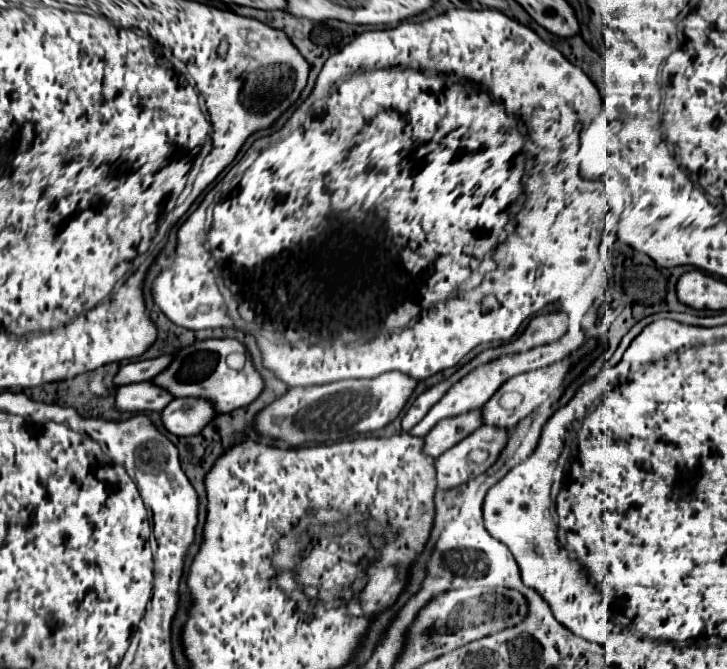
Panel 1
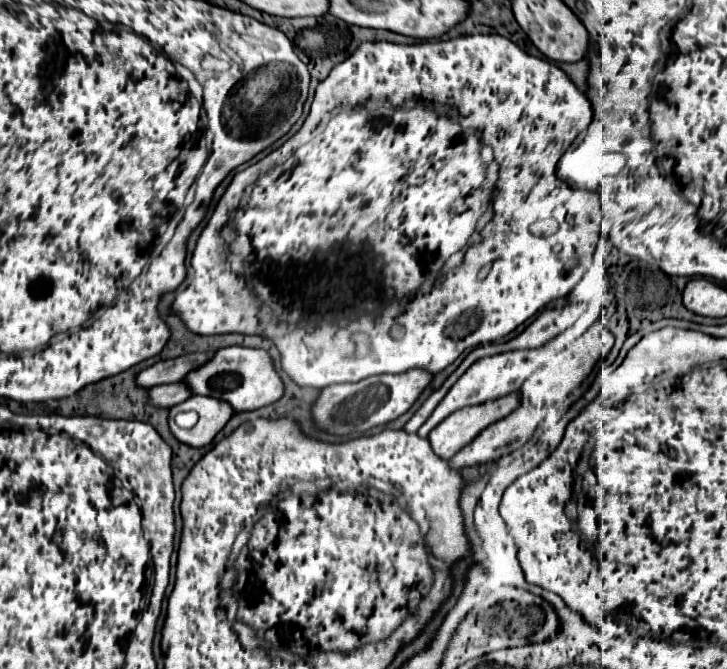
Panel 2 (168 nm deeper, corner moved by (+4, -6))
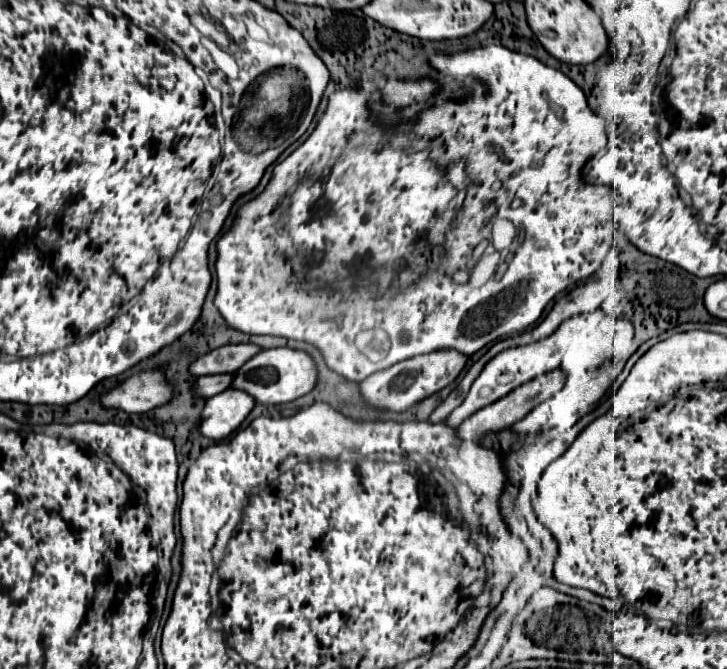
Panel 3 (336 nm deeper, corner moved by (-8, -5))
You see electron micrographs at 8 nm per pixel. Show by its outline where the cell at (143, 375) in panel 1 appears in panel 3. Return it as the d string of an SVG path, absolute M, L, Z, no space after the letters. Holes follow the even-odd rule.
M240 343L240 345L224 345L220 349L214 349L202 357L198 357L190 365L190 373L200 375L216 375L216 373L232 373L238 371L246 361L250 361L256 351L262 351L262 347L254 343Z

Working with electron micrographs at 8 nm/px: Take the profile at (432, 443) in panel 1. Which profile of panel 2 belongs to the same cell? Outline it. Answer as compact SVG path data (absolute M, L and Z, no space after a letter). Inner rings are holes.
M502 396L494 402L484 402L480 406L468 406L456 410L444 422L440 422L428 436L432 450L442 460L450 460L460 448L470 444L486 426L508 416L520 406L520 396Z

